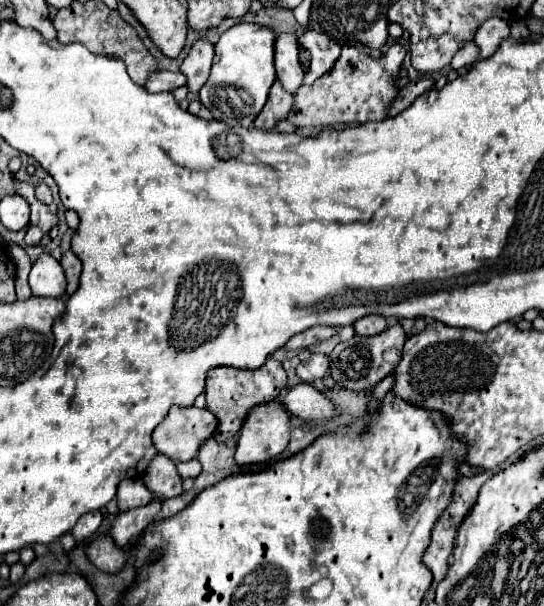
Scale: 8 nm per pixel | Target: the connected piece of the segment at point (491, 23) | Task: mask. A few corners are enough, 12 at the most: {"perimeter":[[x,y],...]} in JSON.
{"perimeter":[[487,18],[475,34],[481,58],[489,58],[509,36],[509,24]]}

